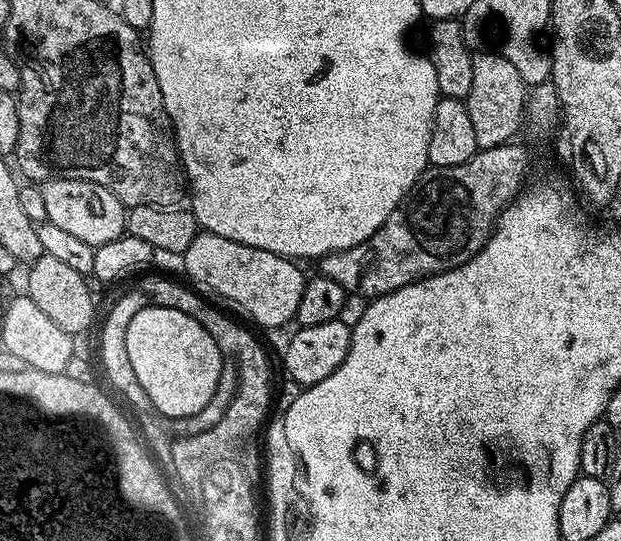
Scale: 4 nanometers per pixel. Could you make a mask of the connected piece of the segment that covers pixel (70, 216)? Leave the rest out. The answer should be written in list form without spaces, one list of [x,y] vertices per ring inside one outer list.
[[[53,178],[50,182],[41,183],[40,189],[44,196],[44,208],[46,209],[46,221],[65,228],[71,236],[84,240],[89,246],[108,244],[108,240],[116,240],[123,237],[126,230],[127,207],[108,188],[100,184],[92,184],[88,180],[68,180],[67,178]]]

